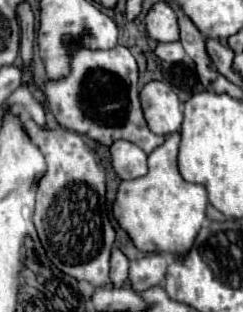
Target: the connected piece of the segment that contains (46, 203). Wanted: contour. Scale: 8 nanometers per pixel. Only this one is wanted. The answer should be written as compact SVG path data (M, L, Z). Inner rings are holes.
M23 117L23 129L47 161L47 171L37 183L33 223L49 261L79 281L109 285L109 253L115 243L115 231L105 207L105 171L97 163L95 151L81 135L63 127L43 129L33 119Z

